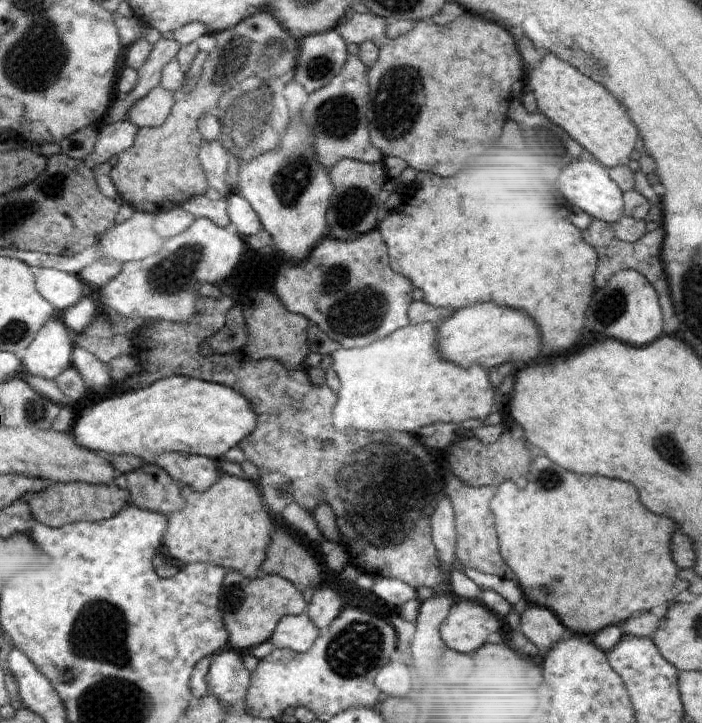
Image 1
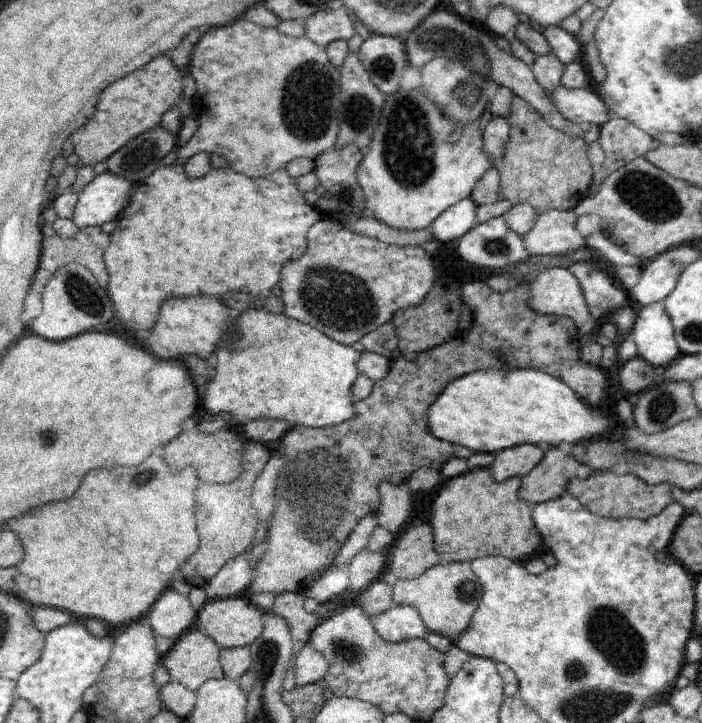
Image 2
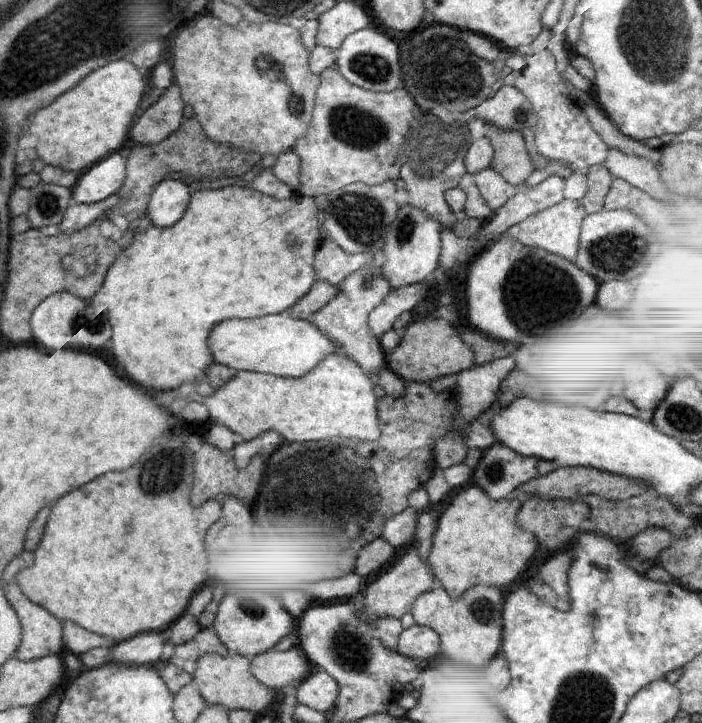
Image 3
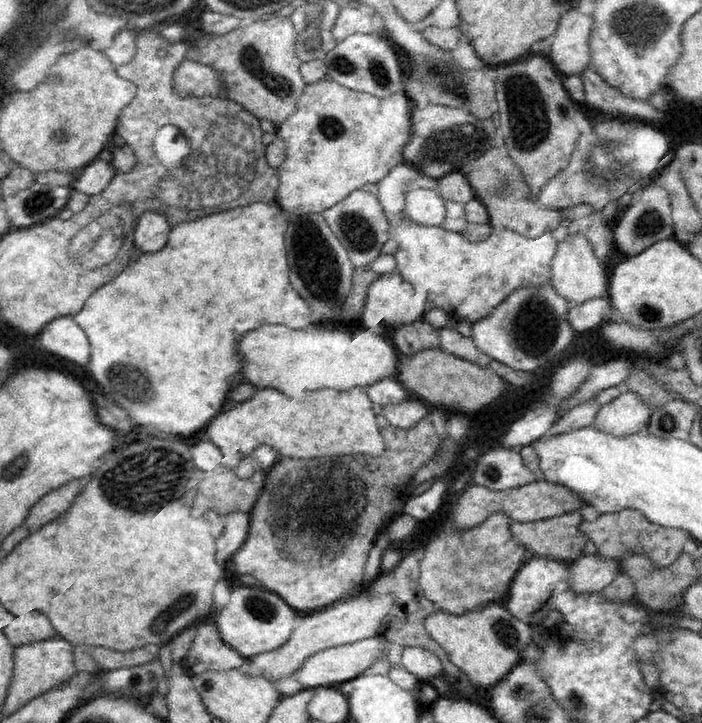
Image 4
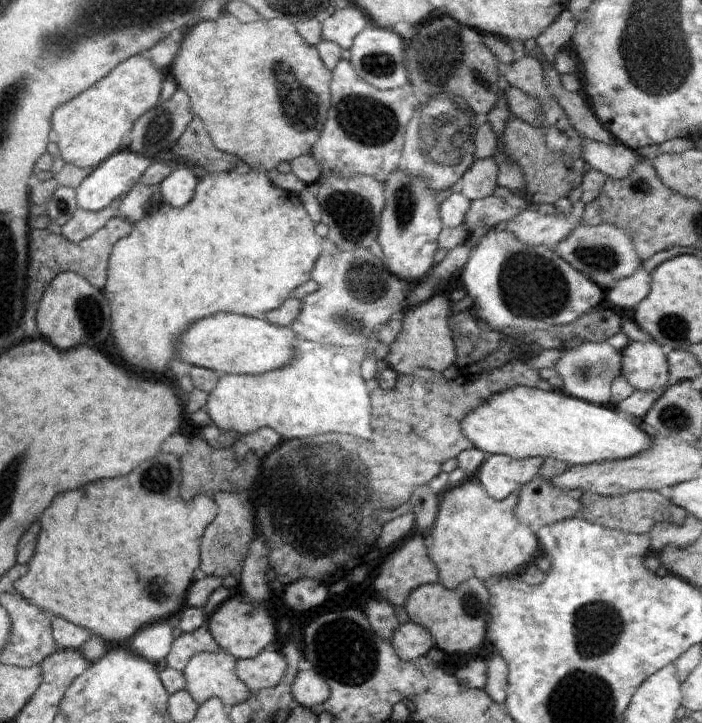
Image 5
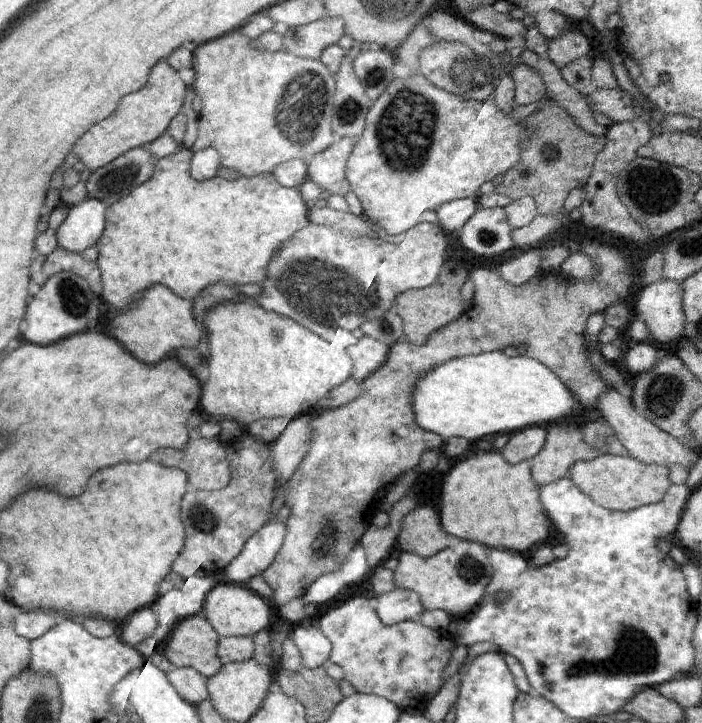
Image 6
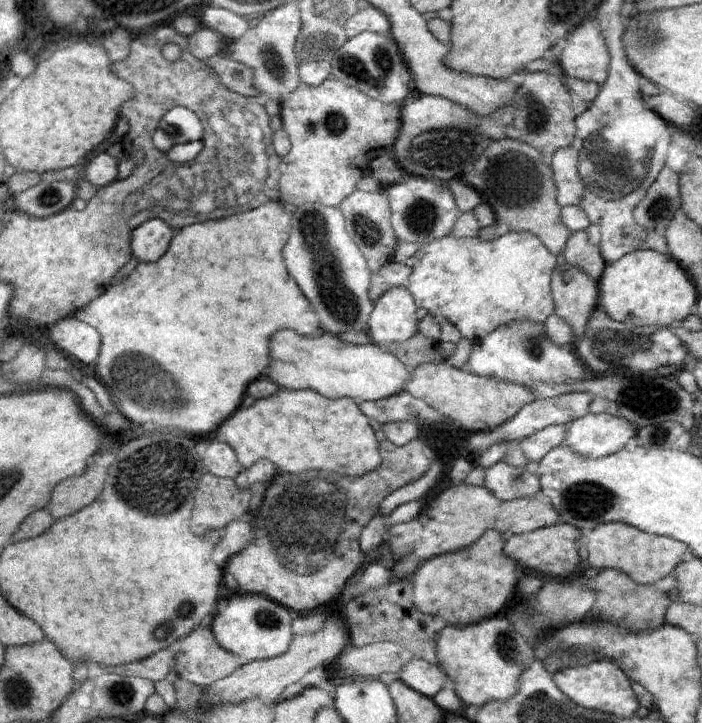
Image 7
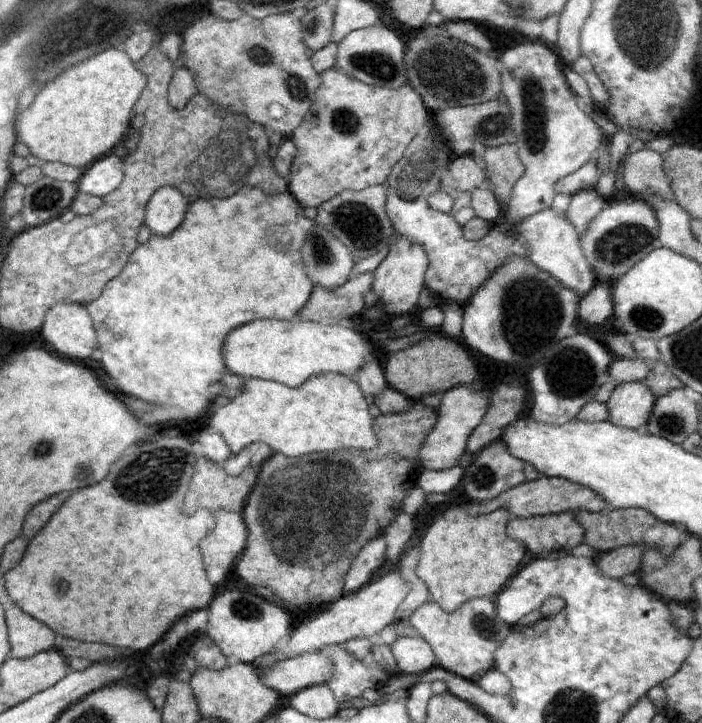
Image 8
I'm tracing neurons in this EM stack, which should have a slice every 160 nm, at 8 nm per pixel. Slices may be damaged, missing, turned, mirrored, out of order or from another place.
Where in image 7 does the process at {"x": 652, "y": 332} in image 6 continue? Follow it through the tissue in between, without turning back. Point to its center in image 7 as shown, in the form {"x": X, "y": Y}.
{"x": 596, "y": 436}

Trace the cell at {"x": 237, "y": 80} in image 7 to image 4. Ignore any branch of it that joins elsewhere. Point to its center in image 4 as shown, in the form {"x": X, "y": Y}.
{"x": 191, "y": 79}

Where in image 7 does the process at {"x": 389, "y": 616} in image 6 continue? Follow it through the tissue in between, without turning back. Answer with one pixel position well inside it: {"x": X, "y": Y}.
{"x": 427, "y": 678}

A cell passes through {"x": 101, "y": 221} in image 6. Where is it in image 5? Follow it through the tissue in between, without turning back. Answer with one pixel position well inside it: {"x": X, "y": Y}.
{"x": 107, "y": 183}

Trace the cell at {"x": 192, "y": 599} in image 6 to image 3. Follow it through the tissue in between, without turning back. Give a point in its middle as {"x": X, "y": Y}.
{"x": 147, "y": 650}

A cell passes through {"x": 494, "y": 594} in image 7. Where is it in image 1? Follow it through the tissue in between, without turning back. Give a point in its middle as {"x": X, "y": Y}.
{"x": 226, "y": 526}

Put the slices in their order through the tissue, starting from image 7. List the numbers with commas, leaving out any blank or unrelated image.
7, 4, 8, 3, 5, 1, 2, 6

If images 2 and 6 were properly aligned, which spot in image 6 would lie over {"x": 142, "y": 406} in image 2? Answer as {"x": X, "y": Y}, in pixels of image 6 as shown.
{"x": 137, "y": 414}

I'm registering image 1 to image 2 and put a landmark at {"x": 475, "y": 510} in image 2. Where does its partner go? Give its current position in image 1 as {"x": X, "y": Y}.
{"x": 226, "y": 510}

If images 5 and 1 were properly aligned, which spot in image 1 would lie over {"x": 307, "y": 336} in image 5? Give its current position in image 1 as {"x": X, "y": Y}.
{"x": 394, "y": 336}

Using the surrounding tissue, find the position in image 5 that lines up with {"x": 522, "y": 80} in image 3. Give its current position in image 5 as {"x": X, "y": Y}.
{"x": 516, "y": 84}

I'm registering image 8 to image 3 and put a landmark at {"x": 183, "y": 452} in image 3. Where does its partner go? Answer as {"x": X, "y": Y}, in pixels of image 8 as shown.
{"x": 177, "y": 456}

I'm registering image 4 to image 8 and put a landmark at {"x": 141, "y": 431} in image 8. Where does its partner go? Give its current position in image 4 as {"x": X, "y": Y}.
{"x": 134, "y": 436}

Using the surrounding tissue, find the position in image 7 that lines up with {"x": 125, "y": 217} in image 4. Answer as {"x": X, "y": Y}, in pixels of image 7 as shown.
{"x": 132, "y": 212}

